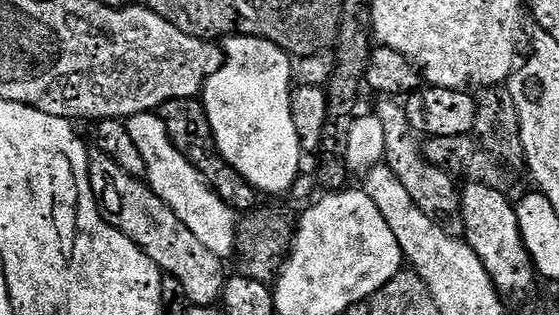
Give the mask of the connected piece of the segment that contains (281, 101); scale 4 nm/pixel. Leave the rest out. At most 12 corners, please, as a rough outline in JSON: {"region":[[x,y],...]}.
{"region":[[224,39],[203,105],[244,182],[288,195],[302,173],[290,55]]}

